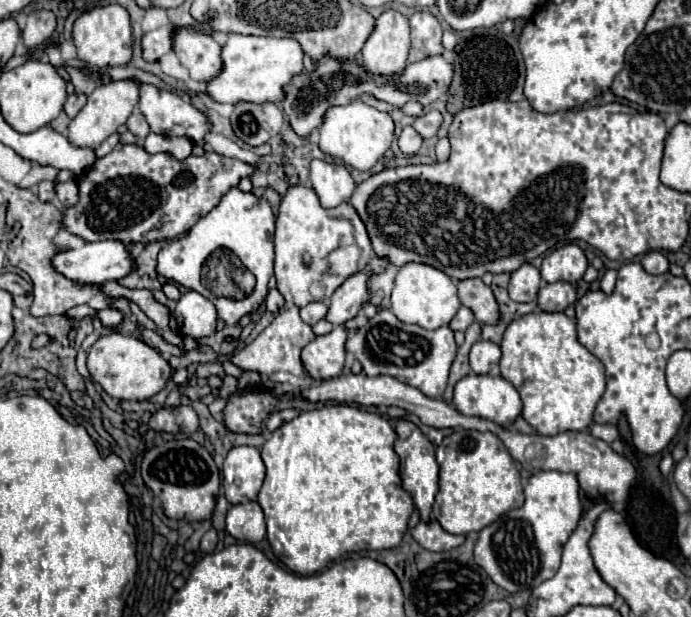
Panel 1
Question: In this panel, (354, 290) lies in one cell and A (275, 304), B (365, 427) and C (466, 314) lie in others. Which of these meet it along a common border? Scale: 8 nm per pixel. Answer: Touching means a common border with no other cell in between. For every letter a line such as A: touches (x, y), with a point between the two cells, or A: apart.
A: apart
B: apart
C: apart

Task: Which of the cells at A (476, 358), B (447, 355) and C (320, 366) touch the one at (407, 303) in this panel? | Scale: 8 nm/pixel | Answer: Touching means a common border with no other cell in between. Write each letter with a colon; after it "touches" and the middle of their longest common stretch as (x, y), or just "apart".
A: apart
B: touches (413, 323)
C: apart

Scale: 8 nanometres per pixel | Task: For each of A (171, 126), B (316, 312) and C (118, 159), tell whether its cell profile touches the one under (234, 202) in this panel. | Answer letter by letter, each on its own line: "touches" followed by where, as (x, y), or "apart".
A: apart
B: apart
C: touches (204, 215)

